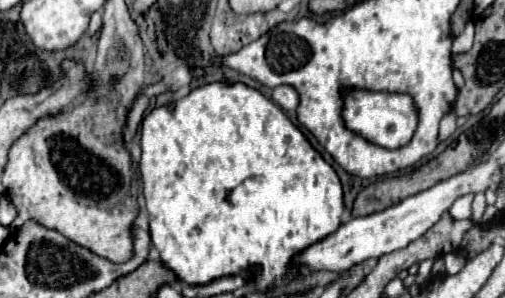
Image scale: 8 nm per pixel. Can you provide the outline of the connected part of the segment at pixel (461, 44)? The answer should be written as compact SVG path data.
M469 21L465 25L463 33L453 39L453 49L451 51L453 53L465 53L465 51L471 49L471 45L473 45L473 21Z

